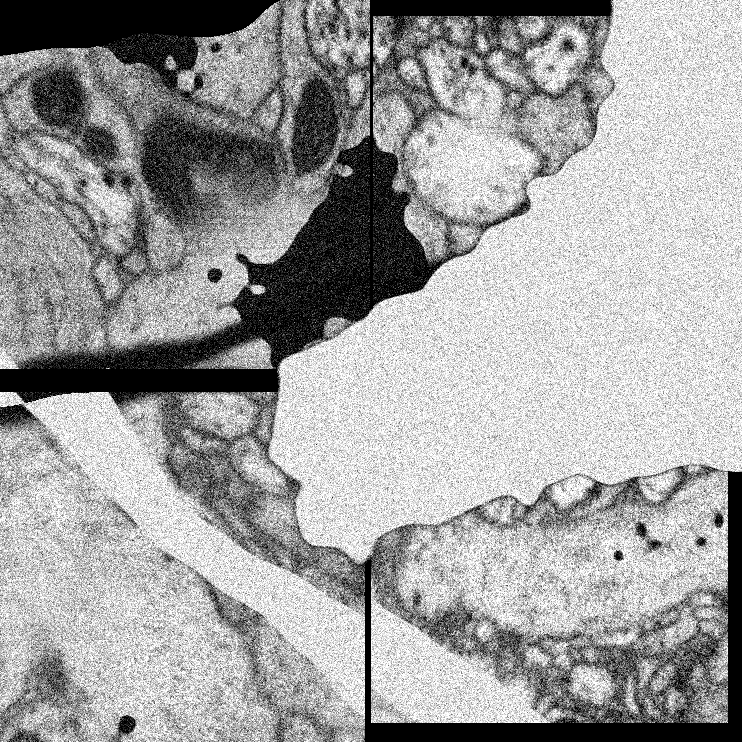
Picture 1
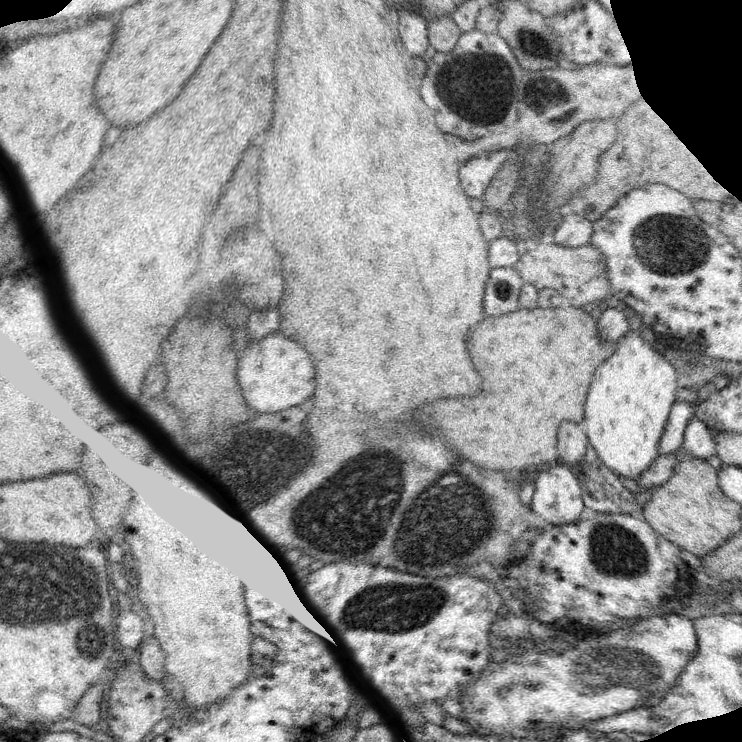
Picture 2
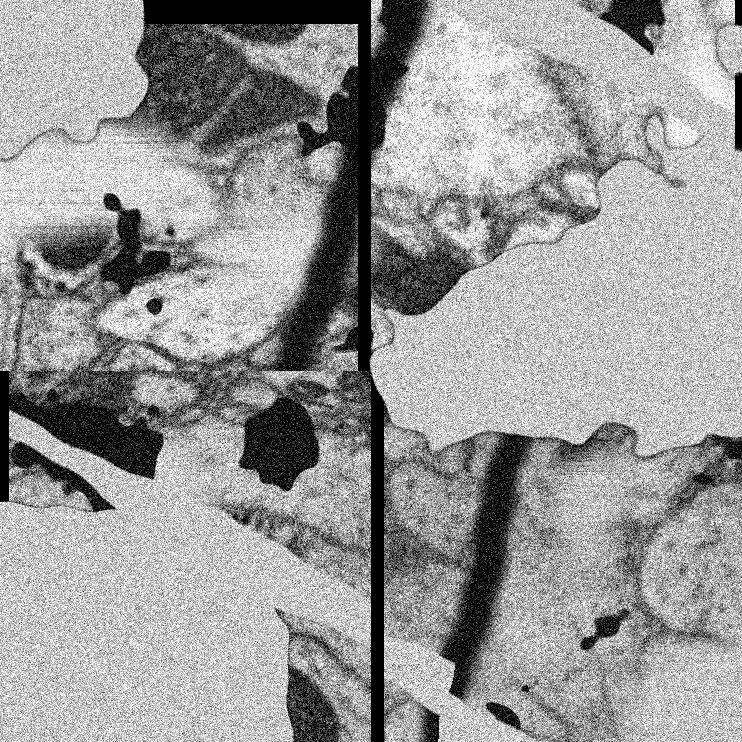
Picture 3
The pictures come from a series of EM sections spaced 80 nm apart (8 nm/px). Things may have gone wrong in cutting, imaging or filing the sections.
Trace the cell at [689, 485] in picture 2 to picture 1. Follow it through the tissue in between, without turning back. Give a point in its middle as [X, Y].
[560, 129]

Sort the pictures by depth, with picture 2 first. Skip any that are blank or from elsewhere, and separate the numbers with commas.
2, 3, 1

